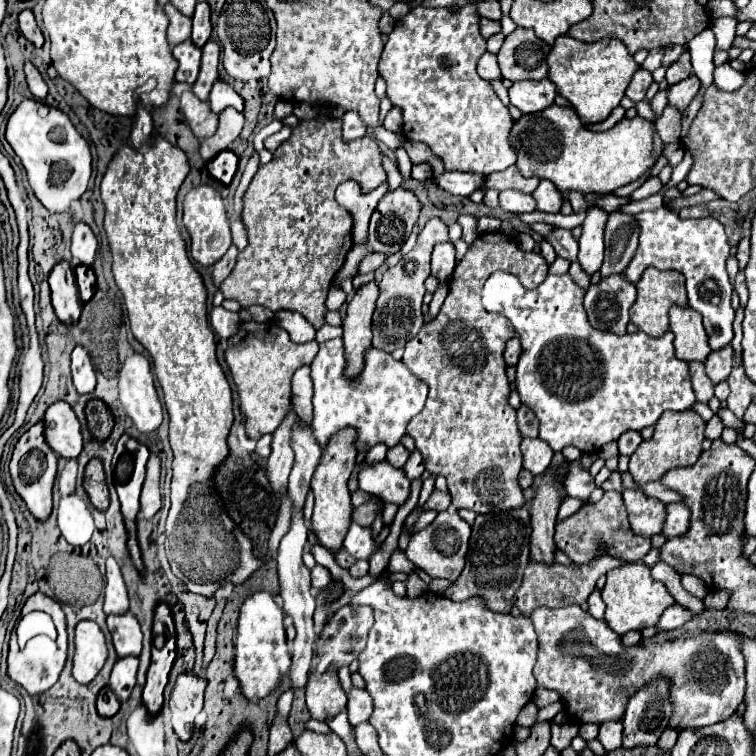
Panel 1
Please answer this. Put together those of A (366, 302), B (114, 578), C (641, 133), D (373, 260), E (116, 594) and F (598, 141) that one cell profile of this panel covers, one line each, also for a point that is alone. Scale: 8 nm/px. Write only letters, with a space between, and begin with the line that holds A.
A
B E
C F
D

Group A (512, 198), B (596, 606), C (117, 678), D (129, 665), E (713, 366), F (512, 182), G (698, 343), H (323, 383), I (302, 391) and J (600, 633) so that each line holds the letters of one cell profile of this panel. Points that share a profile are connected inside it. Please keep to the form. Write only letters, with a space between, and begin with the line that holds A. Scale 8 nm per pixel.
A
B
C D
E
F
G
H
I
J

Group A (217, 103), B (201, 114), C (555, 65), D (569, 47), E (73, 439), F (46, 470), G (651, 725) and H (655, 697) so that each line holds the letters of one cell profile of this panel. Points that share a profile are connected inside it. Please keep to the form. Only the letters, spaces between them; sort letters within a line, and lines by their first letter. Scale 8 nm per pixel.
A
B
C D
E
F
G H

